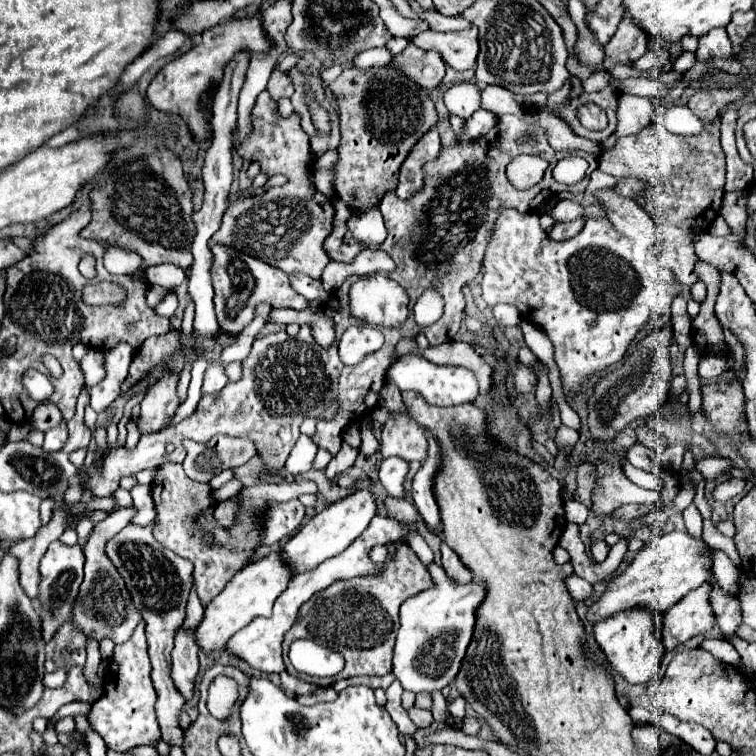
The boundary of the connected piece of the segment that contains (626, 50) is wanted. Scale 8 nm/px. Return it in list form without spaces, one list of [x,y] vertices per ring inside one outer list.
[[[631,17],[623,19],[613,39],[605,45],[605,61],[601,71],[611,69],[615,61],[635,63],[647,51],[647,45],[649,45],[649,37],[641,29],[641,25]]]

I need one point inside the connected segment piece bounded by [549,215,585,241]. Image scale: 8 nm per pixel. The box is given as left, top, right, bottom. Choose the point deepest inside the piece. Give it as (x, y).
(564, 229)

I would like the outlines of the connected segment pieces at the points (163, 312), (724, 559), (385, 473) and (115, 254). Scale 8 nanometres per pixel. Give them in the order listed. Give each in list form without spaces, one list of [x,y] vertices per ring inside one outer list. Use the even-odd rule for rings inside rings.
[[[169,292],[163,301],[156,305],[153,310],[156,314],[170,318],[174,315],[178,306],[177,296],[174,293]]]
[[[717,551],[717,553],[715,553],[713,575],[715,575],[715,581],[719,583],[719,587],[721,587],[725,593],[737,595],[739,583],[741,583],[741,581],[739,581],[739,567],[737,567],[723,551]]]
[[[387,457],[381,463],[381,471],[379,471],[379,479],[383,483],[383,487],[387,489],[387,493],[395,499],[403,497],[403,481],[405,475],[409,471],[409,463],[399,459],[399,457]]]
[[[109,247],[103,257],[103,265],[109,273],[121,275],[121,273],[137,273],[143,269],[143,261],[137,253],[123,251],[117,247]]]

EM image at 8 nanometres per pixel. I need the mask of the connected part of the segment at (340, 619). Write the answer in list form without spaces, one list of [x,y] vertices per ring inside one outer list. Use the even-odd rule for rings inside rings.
[[[403,549],[403,553],[399,553],[399,557],[395,557],[395,561],[391,561],[391,565],[387,565],[387,569],[383,569],[383,573],[379,577],[355,577],[351,581],[339,581],[335,585],[331,585],[327,591],[317,593],[317,597],[311,597],[311,601],[307,601],[301,609],[299,609],[299,617],[295,621],[295,625],[287,631],[285,641],[283,641],[283,659],[285,659],[285,667],[287,673],[291,673],[291,663],[289,663],[289,645],[295,639],[311,639],[323,647],[329,647],[337,653],[341,653],[345,657],[345,667],[341,673],[335,675],[335,679],[347,679],[347,677],[357,677],[357,675],[385,675],[391,671],[391,659],[393,659],[393,647],[395,647],[395,637],[399,631],[399,607],[405,599],[409,599],[411,595],[417,595],[425,589],[429,589],[433,585],[429,571],[419,565],[419,559],[415,557],[415,553],[411,553],[411,549]]]

